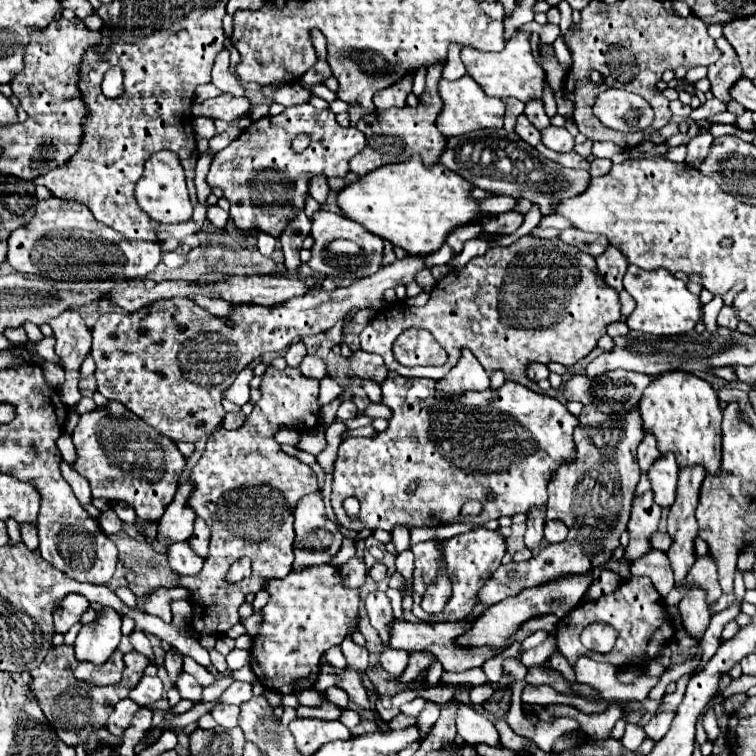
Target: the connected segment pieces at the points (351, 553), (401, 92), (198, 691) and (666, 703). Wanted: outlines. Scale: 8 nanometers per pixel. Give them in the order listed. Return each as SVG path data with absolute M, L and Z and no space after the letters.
M345 539L343 541L343 547L341 547L341 551L339 551L339 557L335 557L335 561L331 561L331 565L343 565L345 561L349 561L351 557L355 557L355 553L357 553L357 545L355 545L355 539Z
M407 77L407 81L399 81L399 85L393 85L391 89L383 89L375 93L373 101L377 109L391 109L391 107L403 107L407 95L411 93L413 77Z
M187 673L179 675L177 691L179 691L181 699L187 699L191 703L201 703L203 701L203 687L195 681L195 677L191 677Z
M686 674L677 681L677 691L671 693L671 695L665 695L663 697L663 709L661 711L667 711L667 709L677 709L683 701L683 695L685 695L685 687L690 680L690 674Z

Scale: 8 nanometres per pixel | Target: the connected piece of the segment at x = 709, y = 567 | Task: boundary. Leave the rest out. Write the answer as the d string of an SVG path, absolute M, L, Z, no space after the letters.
M711 555L697 559L697 563L693 565L687 581L701 585L707 591L709 601L715 601L717 597L721 597L719 595L719 583L717 583L717 565L715 565Z

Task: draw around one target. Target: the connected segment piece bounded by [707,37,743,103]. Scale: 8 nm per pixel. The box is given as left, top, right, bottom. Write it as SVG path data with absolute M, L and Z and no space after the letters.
M717 39L717 47L723 51L723 57L715 63L715 65L709 65L709 81L711 81L711 93L723 101L723 103L729 103L731 101L731 93L729 89L743 77L743 71L741 71L741 65L739 65L739 59L737 59L737 53L735 49L729 45L727 39Z

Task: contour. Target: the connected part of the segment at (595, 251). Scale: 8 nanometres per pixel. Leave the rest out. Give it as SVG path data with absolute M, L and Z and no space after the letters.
M567 229L567 231L561 231L559 235L561 241L577 247L579 251L585 251L593 257L599 257L605 249L607 249L607 239L603 235L593 235L593 233L585 233L585 231L579 231L579 229Z

